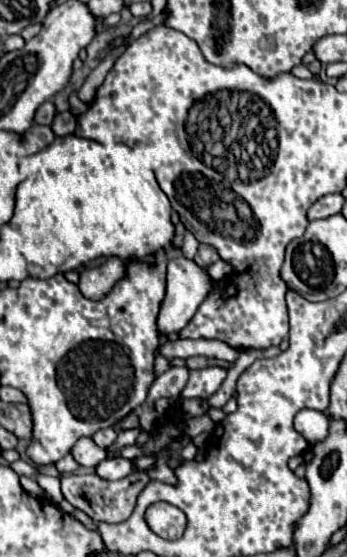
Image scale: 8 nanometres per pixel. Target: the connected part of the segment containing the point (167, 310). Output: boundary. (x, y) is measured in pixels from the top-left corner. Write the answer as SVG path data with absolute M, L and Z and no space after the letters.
M180 250L172 252L168 260L168 272L166 272L166 298L160 306L160 316L158 316L158 328L164 334L180 332L196 314L198 306L206 300L206 296L216 288L216 282L208 276L208 270L198 266L194 260L184 258Z

